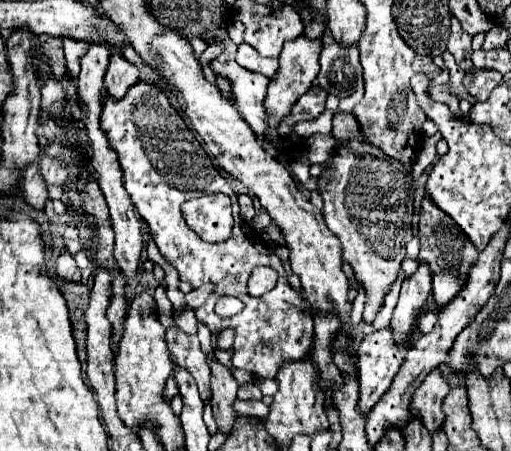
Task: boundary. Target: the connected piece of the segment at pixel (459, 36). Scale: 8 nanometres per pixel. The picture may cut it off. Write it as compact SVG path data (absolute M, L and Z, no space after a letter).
M451 16L451 36L449 36L449 42L447 42L447 50L453 54L455 62L465 72L463 86L469 88L471 86L469 74L475 72L473 62L471 62L471 36L467 32L463 32L459 20L455 20L453 16Z

